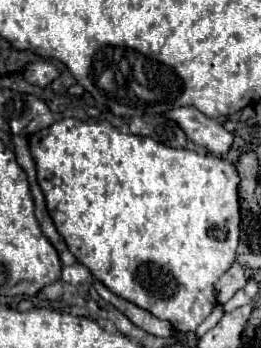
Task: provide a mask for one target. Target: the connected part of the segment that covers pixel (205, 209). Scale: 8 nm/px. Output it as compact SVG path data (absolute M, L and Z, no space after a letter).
M63 118L55 124L51 124L47 130L39 130L33 136L29 136L29 150L37 166L37 182L41 186L41 192L47 202L49 216L65 240L69 252L89 268L89 272L101 280L111 292L117 296L137 304L139 308L149 310L157 318L169 320L171 326L179 332L195 332L197 326L211 314L211 310L217 304L215 298L215 282L221 278L221 274L235 262L235 250L239 244L239 174L235 166L219 156L213 154L199 154L185 148L169 148L165 144L153 142L151 138L135 136L135 134L121 134L117 128L109 122L81 122L75 118Z

